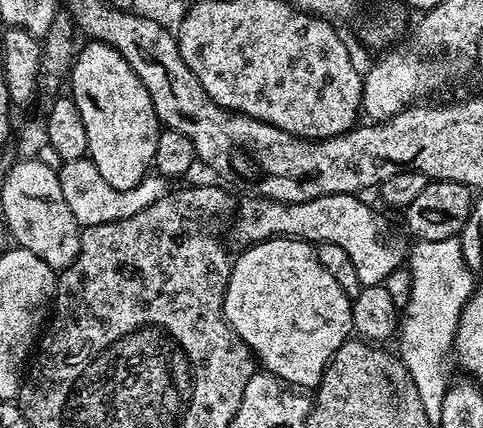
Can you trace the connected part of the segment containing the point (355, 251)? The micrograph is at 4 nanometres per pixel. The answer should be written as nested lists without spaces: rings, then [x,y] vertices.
[[[335,194],[334,196],[318,196],[314,200],[306,200],[305,202],[260,200],[257,201],[258,204],[253,208],[252,214],[246,215],[237,224],[236,238],[240,242],[244,242],[243,244],[255,244],[264,242],[267,238],[279,238],[281,236],[299,238],[301,242],[309,244],[321,242],[338,244],[338,248],[343,248],[350,255],[350,260],[354,260],[354,268],[358,268],[358,280],[361,287],[378,286],[384,283],[390,272],[394,272],[395,269],[405,265],[410,242],[403,233],[400,235],[378,211],[371,210],[362,199],[363,197],[354,194]]]

